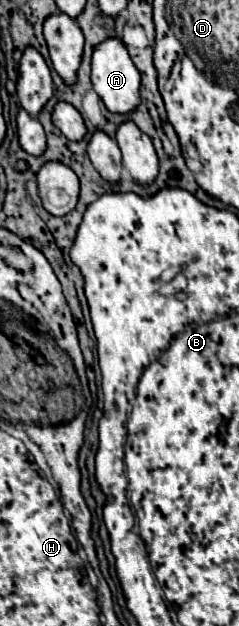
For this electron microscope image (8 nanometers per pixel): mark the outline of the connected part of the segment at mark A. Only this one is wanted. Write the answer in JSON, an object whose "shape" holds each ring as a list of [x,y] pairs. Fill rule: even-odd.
{"shape":[[[108,37],[108,41],[102,41],[92,51],[92,85],[100,95],[100,99],[104,101],[104,105],[108,107],[108,111],[112,113],[130,113],[140,103],[140,95],[138,95],[140,73],[120,39]]]}

